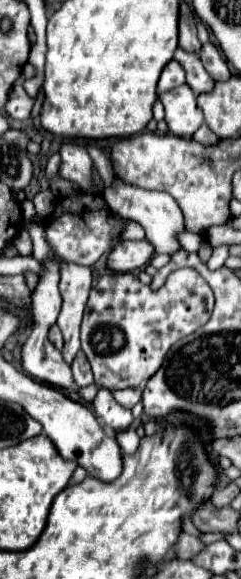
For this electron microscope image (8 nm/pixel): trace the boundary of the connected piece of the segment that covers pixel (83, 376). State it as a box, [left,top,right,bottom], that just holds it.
[71,353,93,387]

